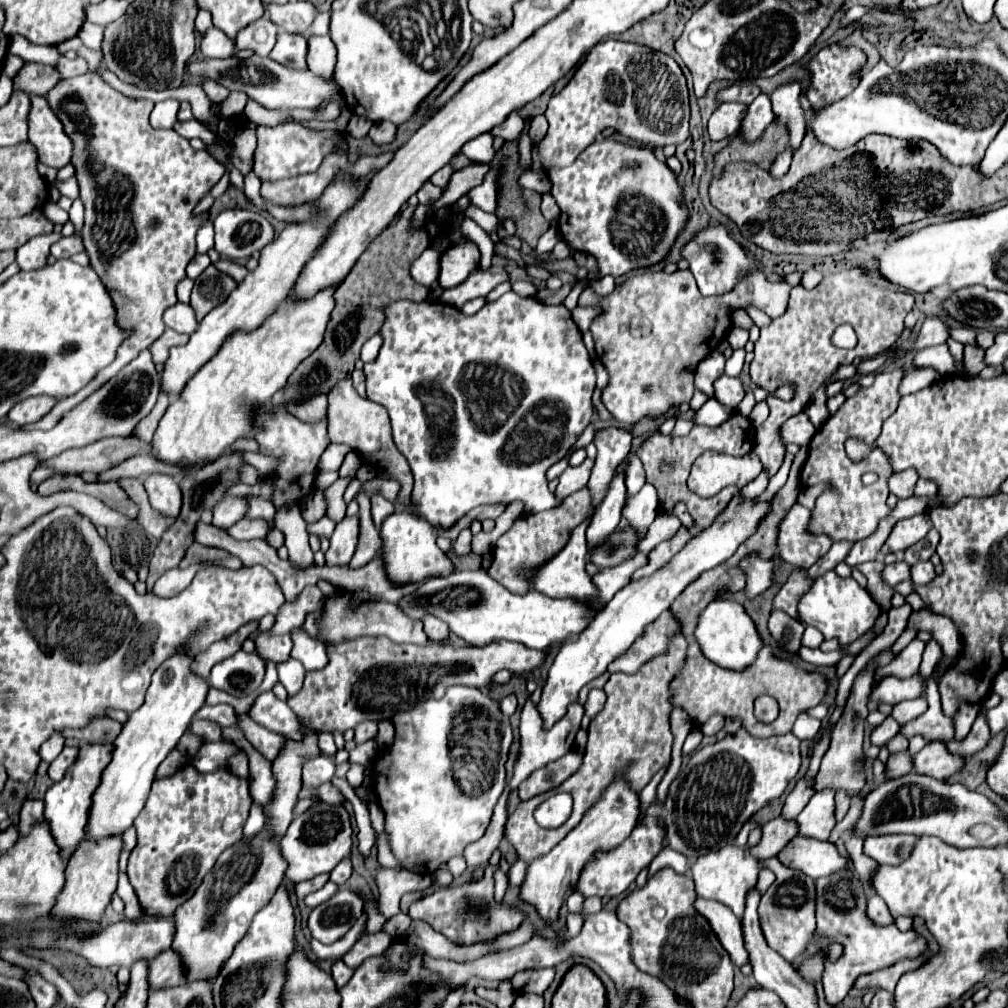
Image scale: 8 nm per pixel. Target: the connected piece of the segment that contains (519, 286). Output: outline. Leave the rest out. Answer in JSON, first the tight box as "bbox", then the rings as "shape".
{"bbox":[511,280,537,297],"shape":[[[519,280],[511,284],[512,290],[521,297],[534,297],[537,287],[529,280]]]}

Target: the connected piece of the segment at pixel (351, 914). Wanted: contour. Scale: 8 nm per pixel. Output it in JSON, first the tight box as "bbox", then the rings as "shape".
{"bbox":[309,888,363,944],"shape":[[[341,888],[327,902],[317,906],[309,916],[309,930],[313,938],[323,944],[333,944],[345,936],[345,932],[363,914],[363,900],[351,890]]]}

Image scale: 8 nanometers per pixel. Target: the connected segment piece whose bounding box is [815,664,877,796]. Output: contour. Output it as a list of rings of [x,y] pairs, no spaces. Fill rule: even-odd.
[[[867,664],[855,678],[851,694],[847,698],[847,706],[839,718],[839,722],[835,724],[833,732],[831,732],[831,746],[823,756],[821,762],[821,770],[817,774],[817,784],[815,788],[821,790],[825,786],[831,788],[845,788],[849,792],[849,796],[855,796],[863,786],[865,786],[865,776],[863,776],[863,724],[867,718],[867,698],[871,694],[871,684],[873,684],[873,674],[875,674],[875,664]]]

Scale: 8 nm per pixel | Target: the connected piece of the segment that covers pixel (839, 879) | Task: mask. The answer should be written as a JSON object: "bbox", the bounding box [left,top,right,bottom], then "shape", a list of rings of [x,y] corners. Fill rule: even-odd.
{"bbox":[815,870,927,1006],"shape":[[[839,870],[827,878],[817,878],[815,888],[817,948],[827,950],[829,942],[839,942],[843,946],[843,954],[835,962],[825,962],[823,970],[823,990],[831,1006],[847,996],[857,976],[893,966],[893,962],[899,962],[903,958],[915,958],[917,954],[927,950],[925,940],[913,930],[901,932],[895,924],[877,926],[875,922],[871,922],[871,918],[867,916],[867,896],[863,896],[863,884],[853,870]]]}

